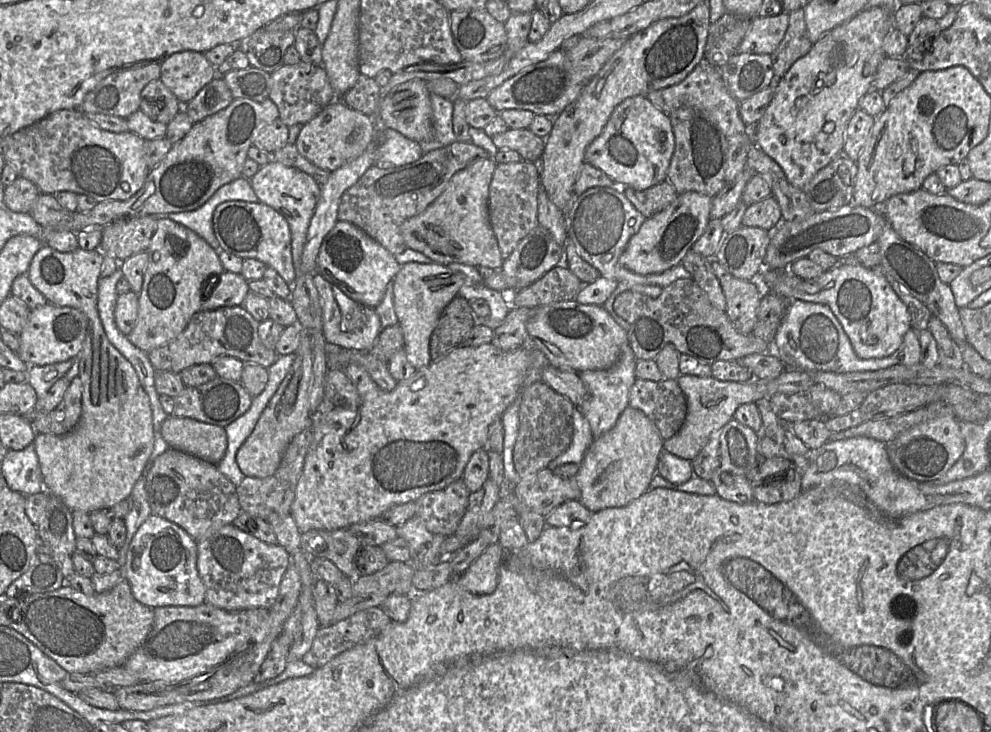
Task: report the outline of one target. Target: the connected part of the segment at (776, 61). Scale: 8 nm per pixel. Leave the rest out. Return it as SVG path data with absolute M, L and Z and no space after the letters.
M804 9L790 12L787 31L777 49L771 54L776 79L783 77L798 59L810 51L812 45L808 37Z

